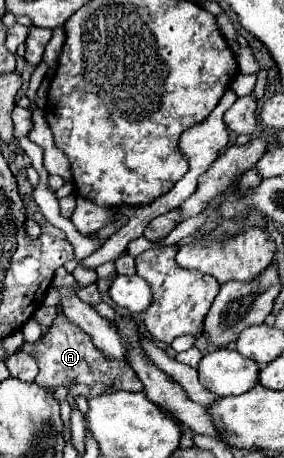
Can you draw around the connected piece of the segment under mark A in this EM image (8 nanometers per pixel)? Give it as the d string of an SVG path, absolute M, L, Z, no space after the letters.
M58 308L58 314L48 328L48 332L38 340L38 342L24 342L20 352L28 352L36 362L38 362L38 376L36 382L46 386L46 388L58 388L66 386L70 396L84 396L84 398L94 398L100 396L102 392L118 392L118 390L128 390L128 392L142 392L142 382L138 380L136 372L132 372L128 362L114 362L102 356L82 328L76 324L70 324L66 316L62 316L62 308Z

